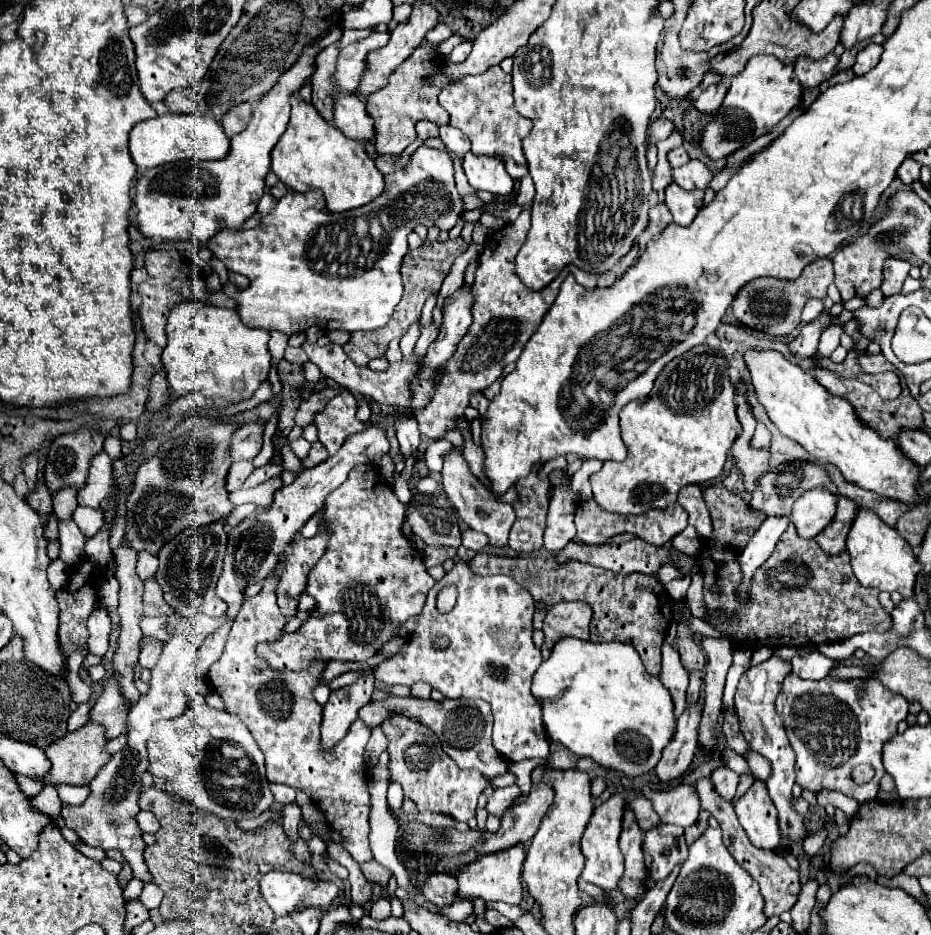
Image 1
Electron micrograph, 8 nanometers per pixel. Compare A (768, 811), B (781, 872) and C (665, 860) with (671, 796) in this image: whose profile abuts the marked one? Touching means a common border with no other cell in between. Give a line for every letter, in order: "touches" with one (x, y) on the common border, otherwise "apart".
A: apart
B: touches (698, 795)
C: touches (673, 824)

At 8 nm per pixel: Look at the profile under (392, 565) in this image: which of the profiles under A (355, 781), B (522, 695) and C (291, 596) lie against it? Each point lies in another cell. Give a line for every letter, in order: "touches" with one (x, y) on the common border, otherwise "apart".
A: touches (282, 668)
B: touches (425, 599)
C: touches (318, 558)

